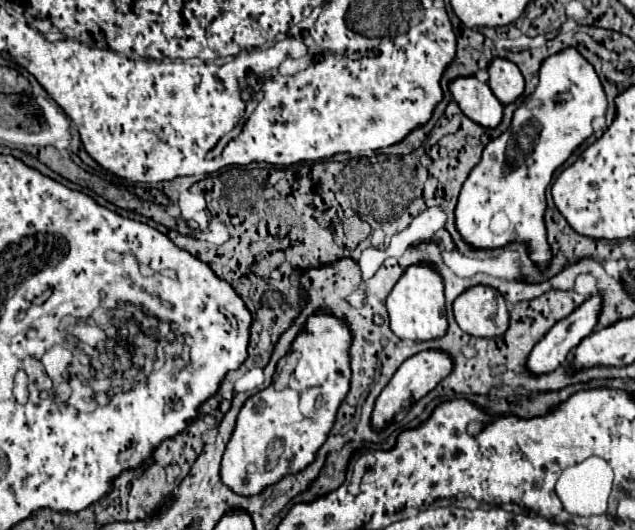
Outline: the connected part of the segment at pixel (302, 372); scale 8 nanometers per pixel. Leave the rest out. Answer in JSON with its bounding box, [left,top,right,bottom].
[221,315,351,497]

